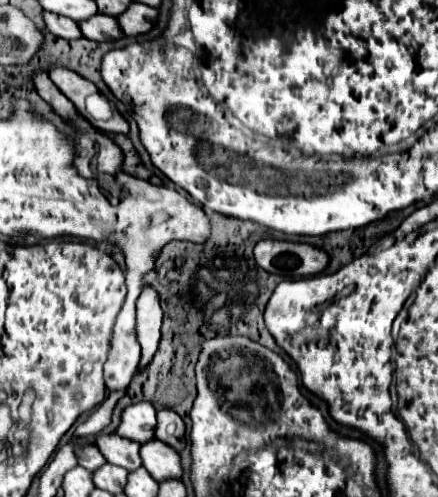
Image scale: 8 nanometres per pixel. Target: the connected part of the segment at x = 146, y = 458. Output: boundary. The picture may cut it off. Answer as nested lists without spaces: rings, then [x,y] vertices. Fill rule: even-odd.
[[[156,439],[140,445],[140,457],[142,457],[142,465],[156,481],[168,479],[168,477],[180,479],[180,475],[182,475],[180,455],[172,447],[164,445]]]

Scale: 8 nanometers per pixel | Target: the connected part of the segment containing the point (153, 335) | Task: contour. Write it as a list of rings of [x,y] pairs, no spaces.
[[[144,285],[140,299],[136,303],[136,331],[138,331],[138,341],[142,347],[140,367],[144,367],[152,359],[158,347],[160,325],[162,325],[162,309],[160,309],[158,293],[152,287]]]

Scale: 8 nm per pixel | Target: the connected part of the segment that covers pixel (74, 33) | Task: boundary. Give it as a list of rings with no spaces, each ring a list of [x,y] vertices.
[[[44,11],[42,13],[42,19],[46,23],[46,29],[56,35],[56,37],[62,37],[62,39],[76,39],[80,37],[80,29],[76,27],[76,21],[68,19],[68,17],[62,17],[62,15],[56,15],[56,13],[48,13]]]

